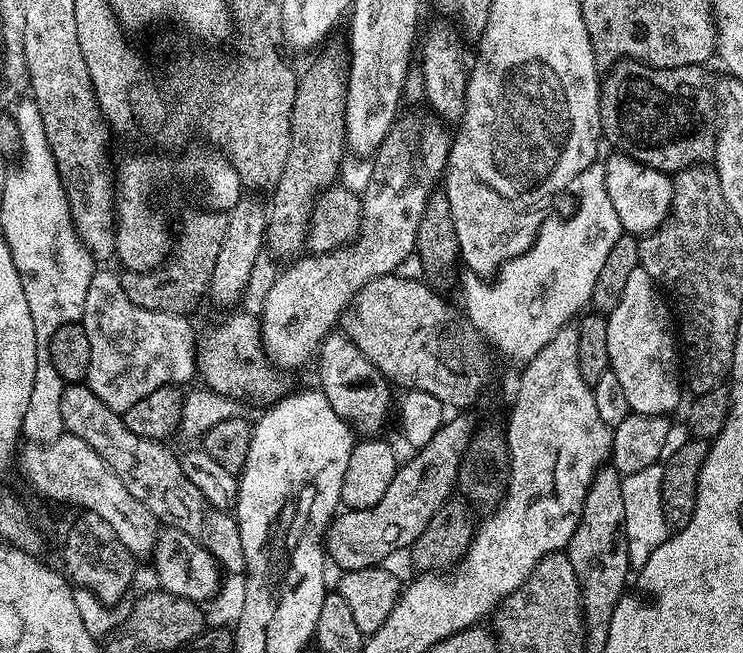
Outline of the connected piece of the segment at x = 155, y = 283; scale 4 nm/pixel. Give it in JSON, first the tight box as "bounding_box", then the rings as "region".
{"bounding_box":[120,216,226,314],"region":[[[196,216],[196,219],[189,220],[188,227],[184,231],[183,239],[180,240],[179,252],[176,252],[176,259],[171,267],[154,269],[150,272],[129,272],[125,271],[120,276],[122,290],[126,290],[126,298],[134,302],[142,310],[154,310],[155,312],[175,312],[177,314],[191,313],[191,308],[200,300],[200,295],[209,291],[214,274],[214,262],[218,262],[218,249],[222,247],[222,238],[226,234],[224,220],[218,216]]]}

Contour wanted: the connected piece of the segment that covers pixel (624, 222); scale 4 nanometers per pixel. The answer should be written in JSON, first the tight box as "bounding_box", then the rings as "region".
{"bounding_box":[603,154,673,238],"region":[[[612,154],[609,160],[603,161],[603,166],[606,190],[610,194],[610,202],[614,202],[620,227],[625,233],[639,238],[653,232],[668,219],[668,214],[672,211],[673,182],[669,173],[654,170],[623,154]]]}

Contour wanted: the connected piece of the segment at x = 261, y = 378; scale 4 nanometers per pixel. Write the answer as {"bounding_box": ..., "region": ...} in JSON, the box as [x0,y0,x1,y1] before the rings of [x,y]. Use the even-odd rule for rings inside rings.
{"bounding_box":[196,310,285,406],"region":[[[236,310],[225,318],[221,324],[216,324],[213,328],[208,328],[204,333],[197,335],[196,339],[196,371],[199,379],[212,391],[230,396],[233,400],[247,402],[253,400],[259,406],[271,406],[285,395],[284,380],[273,367],[267,356],[264,355],[263,347],[260,343],[260,321],[257,317],[251,316],[246,311]]]}

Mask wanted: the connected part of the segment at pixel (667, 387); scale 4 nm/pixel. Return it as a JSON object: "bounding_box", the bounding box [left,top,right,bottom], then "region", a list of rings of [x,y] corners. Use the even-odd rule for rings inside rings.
{"bounding_box":[606,267,682,416],"region":[[[639,267],[630,273],[626,282],[626,290],[622,290],[622,298],[618,298],[618,306],[607,313],[606,350],[608,351],[608,367],[618,378],[622,390],[626,394],[626,402],[632,412],[650,414],[651,416],[668,416],[680,404],[680,388],[682,392],[682,356],[678,351],[678,336],[670,319],[670,308],[652,275]]]}

